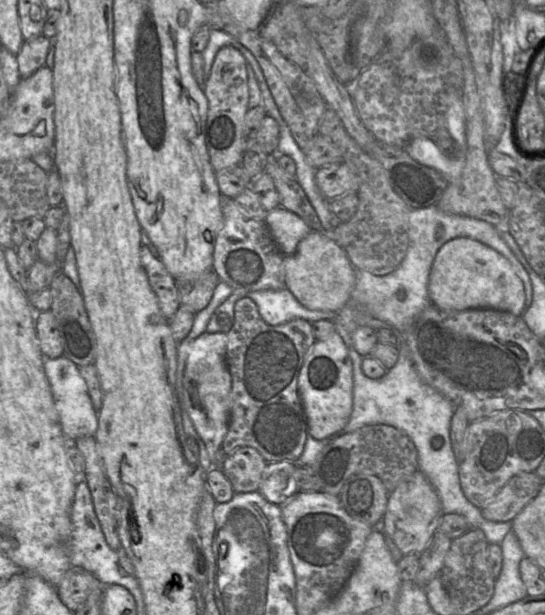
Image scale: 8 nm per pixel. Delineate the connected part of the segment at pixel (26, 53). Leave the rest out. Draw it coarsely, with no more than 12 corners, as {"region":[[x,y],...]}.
{"region":[[52,40],[24,41],[16,55],[21,79],[45,66]]}

